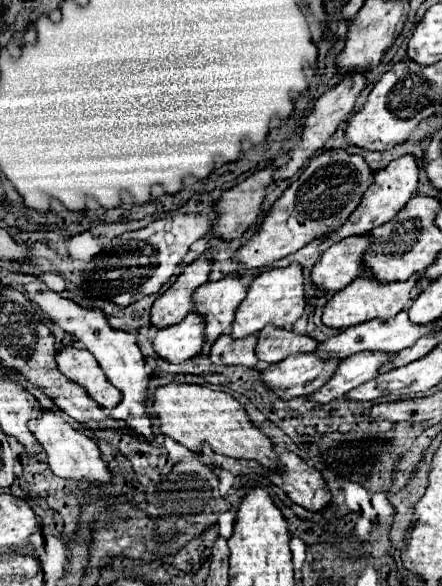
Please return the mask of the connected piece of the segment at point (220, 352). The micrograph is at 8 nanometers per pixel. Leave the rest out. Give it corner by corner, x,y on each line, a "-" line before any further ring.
222,335
210,349
210,361
216,365
242,365
248,369
256,367
256,335
234,341
230,335

